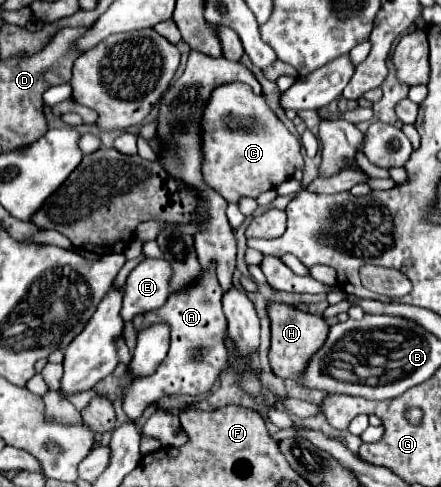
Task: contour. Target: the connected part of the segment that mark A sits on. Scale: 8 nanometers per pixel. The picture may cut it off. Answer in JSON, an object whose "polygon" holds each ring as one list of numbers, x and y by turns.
{"polygon":[[211,266,211,270,205,270,199,282,195,282,191,288,187,288,181,294,171,294,163,308,141,314,133,320,137,330,143,330,155,322,167,322,171,328,171,348,167,358,157,368,157,372,151,376,133,378,123,388,123,412,133,422,139,422,145,408,163,396,205,394,213,386,221,370,229,366,231,352,223,344,223,336,227,334,227,318,223,316,223,310,221,310,221,296,223,296,223,290]]}

